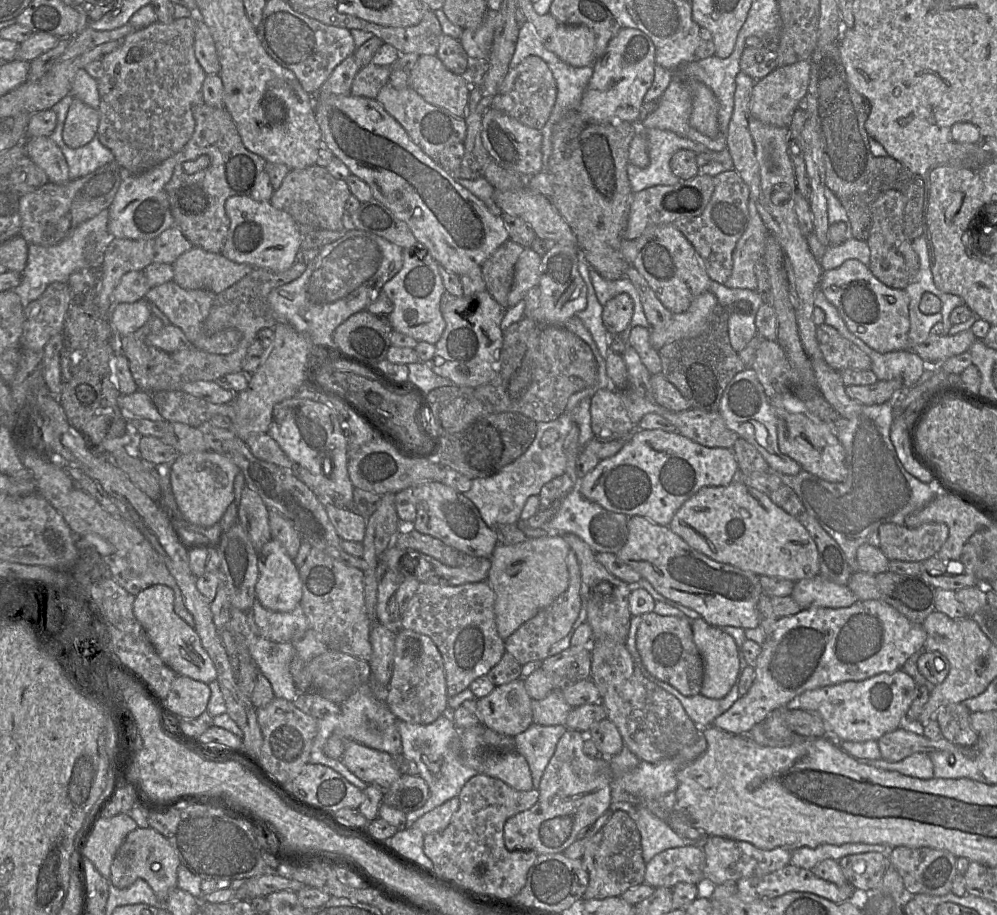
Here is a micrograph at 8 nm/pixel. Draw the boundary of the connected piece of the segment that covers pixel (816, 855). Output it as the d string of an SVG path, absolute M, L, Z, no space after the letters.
M848 843L843 845L823 844L815 848L801 847L791 851L790 864L811 870L825 859L839 861L841 858L866 852L879 852L887 856L887 846L880 844Z

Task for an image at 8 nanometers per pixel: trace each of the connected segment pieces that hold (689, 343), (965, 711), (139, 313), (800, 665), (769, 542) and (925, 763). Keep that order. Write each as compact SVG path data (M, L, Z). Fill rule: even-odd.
M744 302L717 304L698 336L673 341L658 351L662 365L661 374L680 391L691 409L718 412L726 387L735 375L746 368L731 345L728 332L730 315L742 310L749 310L749 305Z
M963 703L950 704L935 714L943 738L959 746L974 746L979 738L970 724L970 710Z
M146 298L134 303L116 304L111 315L111 326L119 337L124 337L141 328L151 314Z
M878 600L856 601L849 607L844 608L823 608L812 607L802 609L792 616L785 616L777 619L772 635L765 641L761 653L754 668L755 678L746 695L741 696L725 713L718 716L712 726L732 734L748 734L754 725L762 723L765 718L775 709L790 704L795 698L805 691L831 686L847 681L863 681L880 673L891 673L903 667L905 662L917 651L923 649L927 633L921 624L911 623L905 616L899 613L890 605Z
M740 480L727 486L701 488L677 510L669 528L712 560L757 576L797 582L820 573L816 544L798 519Z
M917 752L898 762L888 762L883 759L857 760L859 760L861 763L874 766L878 769L896 771L905 776L924 780L934 778L934 767L928 753Z

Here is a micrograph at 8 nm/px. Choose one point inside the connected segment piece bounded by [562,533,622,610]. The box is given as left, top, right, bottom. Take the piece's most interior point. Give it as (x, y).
(592, 571)

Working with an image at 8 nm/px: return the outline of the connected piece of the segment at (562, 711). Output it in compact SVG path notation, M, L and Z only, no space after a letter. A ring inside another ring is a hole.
M554 690L541 700L532 699L533 723L542 726L565 725L572 707L565 701L562 690Z

